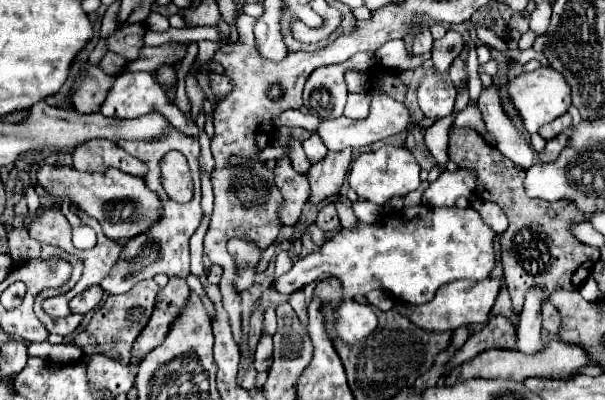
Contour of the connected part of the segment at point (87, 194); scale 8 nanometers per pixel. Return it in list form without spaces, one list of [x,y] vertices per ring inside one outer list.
[[[40,165],[36,173],[38,185],[52,197],[66,197],[72,205],[86,215],[100,221],[106,237],[114,241],[128,241],[136,233],[148,231],[150,225],[160,217],[160,201],[140,177],[120,173],[120,169],[106,169],[104,173],[80,173],[68,165]]]

